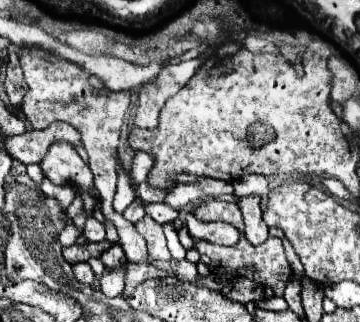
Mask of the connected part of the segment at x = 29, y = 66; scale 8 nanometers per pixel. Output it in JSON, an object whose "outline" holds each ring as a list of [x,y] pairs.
{"outline":[[[22,48],[20,64],[24,70],[26,84],[28,84],[28,90],[26,90],[22,106],[20,106],[24,116],[30,120],[30,124],[36,130],[50,126],[52,122],[66,122],[66,124],[72,124],[80,132],[82,144],[84,144],[88,158],[90,158],[88,164],[90,164],[90,170],[94,174],[94,186],[100,192],[102,212],[108,220],[114,222],[118,236],[120,236],[120,244],[122,244],[124,254],[126,254],[126,260],[136,262],[136,264],[138,262],[140,264],[154,264],[156,268],[178,272],[178,274],[182,274],[182,278],[186,278],[186,282],[196,280],[196,276],[198,276],[196,264],[192,264],[188,260],[180,260],[180,262],[176,262],[176,260],[170,260],[170,262],[150,260],[148,248],[146,248],[144,240],[138,236],[134,224],[112,210],[112,198],[116,192],[116,148],[118,148],[122,120],[124,120],[124,114],[130,106],[130,92],[112,92],[98,78],[84,72],[80,66],[76,66],[68,60],[62,60],[62,58],[54,56],[52,52],[46,52],[42,48]]]}

